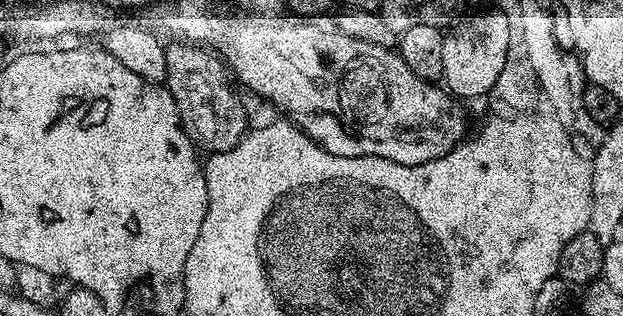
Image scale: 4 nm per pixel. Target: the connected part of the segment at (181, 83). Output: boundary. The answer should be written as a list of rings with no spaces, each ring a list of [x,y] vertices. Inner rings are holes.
[[[172,41],[165,46],[164,52],[168,74],[166,86],[180,110],[180,121],[188,138],[204,153],[234,149],[234,145],[241,143],[248,134],[250,122],[239,97],[232,92],[233,84],[225,64],[213,52],[194,43]]]

